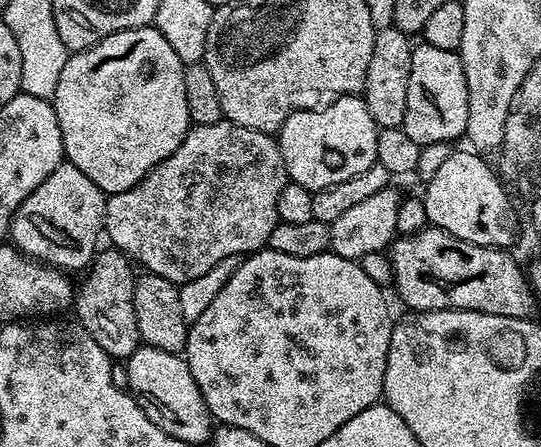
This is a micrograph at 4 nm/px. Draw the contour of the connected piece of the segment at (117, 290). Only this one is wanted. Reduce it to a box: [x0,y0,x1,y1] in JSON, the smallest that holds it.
[72,246,140,362]

